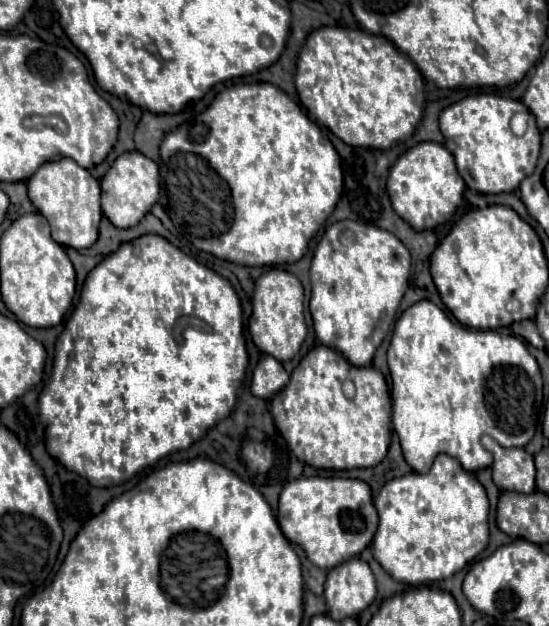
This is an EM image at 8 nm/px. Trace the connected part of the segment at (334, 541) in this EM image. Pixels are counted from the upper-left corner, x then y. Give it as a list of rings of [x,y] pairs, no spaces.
[[[297,478],[293,482],[289,482],[281,496],[279,496],[279,526],[283,530],[283,534],[291,540],[297,542],[305,552],[311,564],[319,566],[319,568],[333,568],[353,556],[359,556],[359,552],[363,552],[377,530],[377,510],[373,506],[373,496],[371,496],[371,488],[367,482],[363,480],[355,480],[355,478]]]

